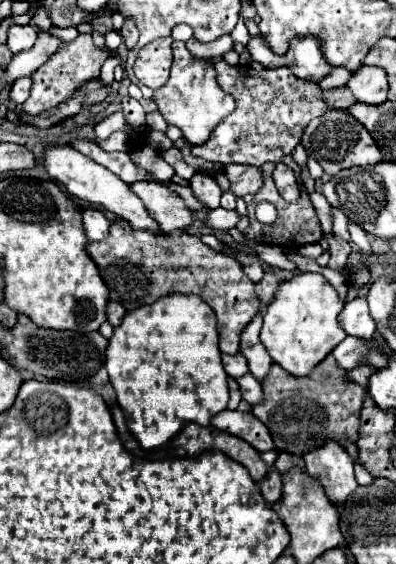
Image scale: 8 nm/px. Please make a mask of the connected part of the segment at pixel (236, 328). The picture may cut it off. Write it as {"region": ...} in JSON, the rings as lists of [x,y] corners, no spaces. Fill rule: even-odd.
{"region":[[[117,218],[111,222],[109,236],[103,242],[89,242],[85,250],[97,264],[99,274],[111,292],[111,300],[123,304],[125,310],[135,310],[173,292],[201,296],[217,314],[219,348],[225,354],[239,352],[241,330],[261,308],[255,286],[239,262],[215,252],[205,246],[199,236],[191,236],[185,230],[151,234],[147,230],[131,230],[129,222]]]}

